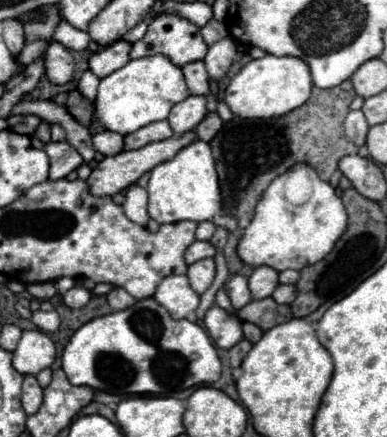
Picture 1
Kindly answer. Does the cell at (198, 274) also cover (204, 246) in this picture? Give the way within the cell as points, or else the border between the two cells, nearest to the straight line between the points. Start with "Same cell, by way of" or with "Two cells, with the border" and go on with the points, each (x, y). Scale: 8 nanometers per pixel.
Two cells, with the border (189, 266), (192, 263), (197, 263), (198, 261), (201, 261), (202, 259), (214, 258)

